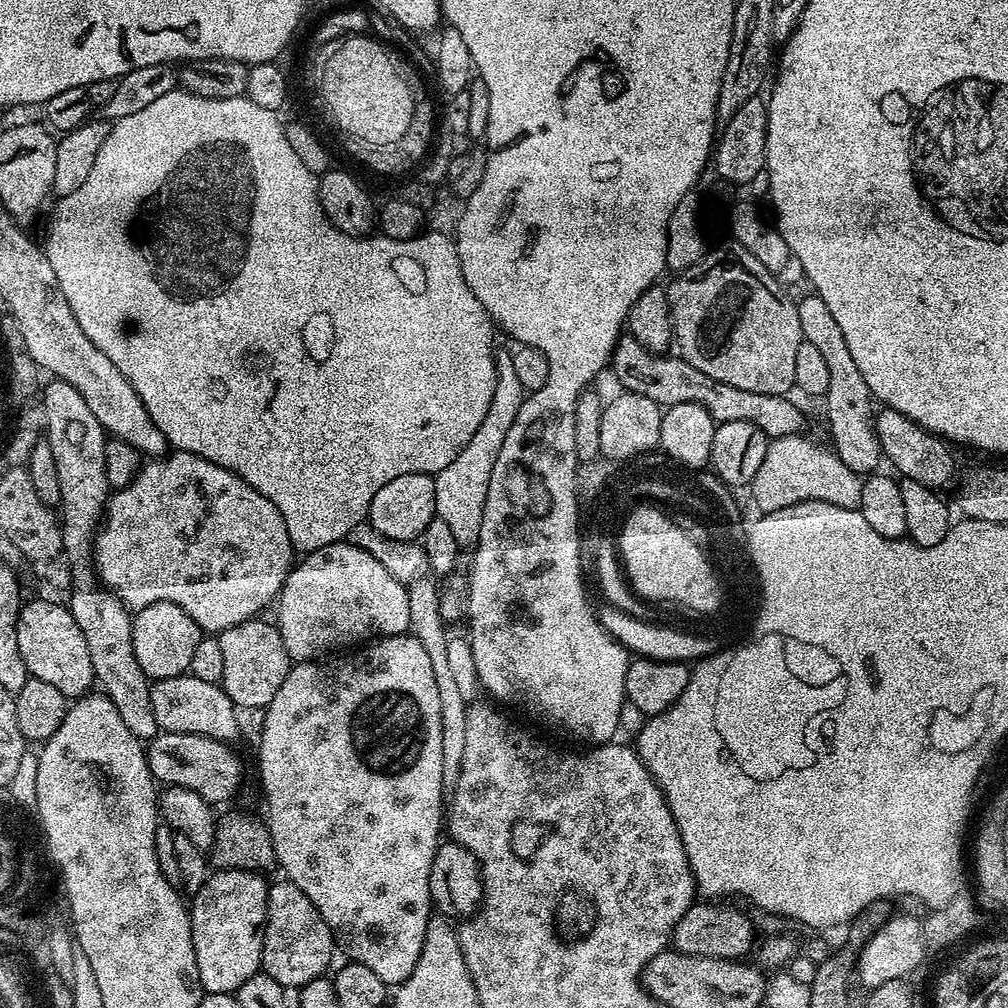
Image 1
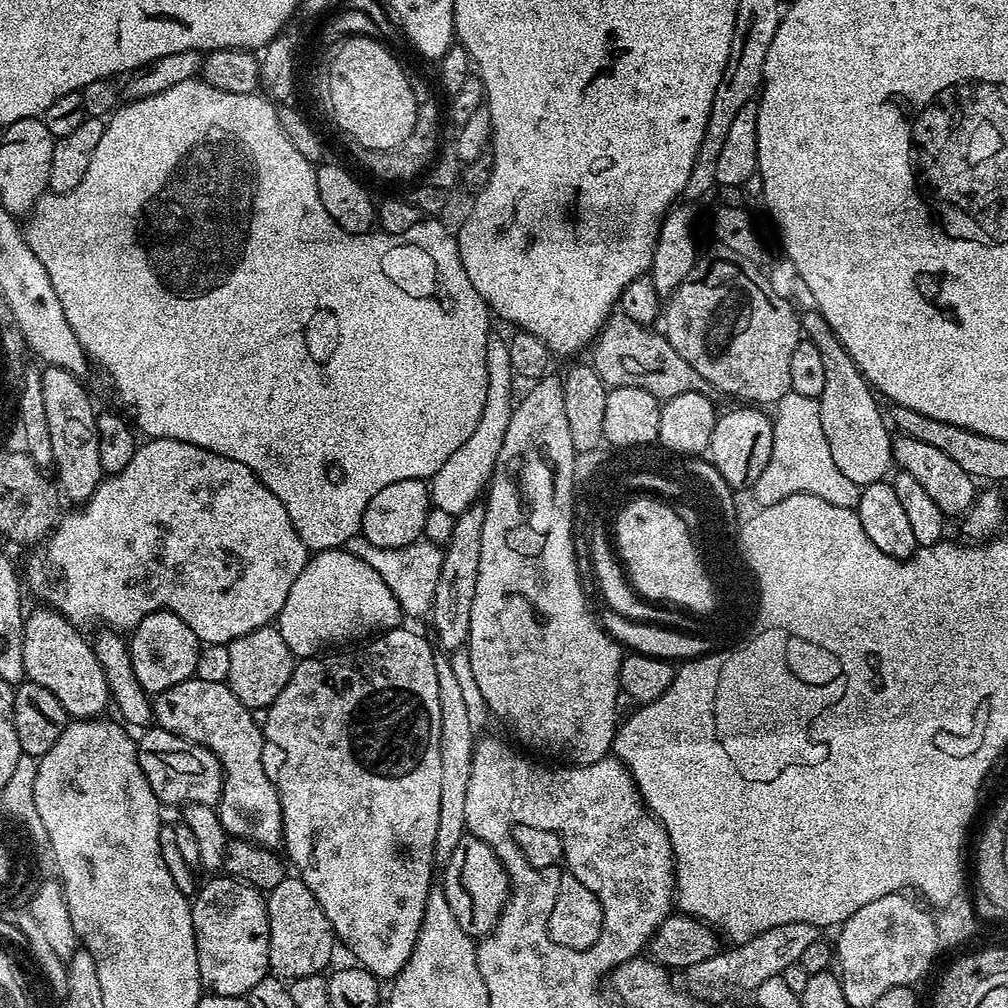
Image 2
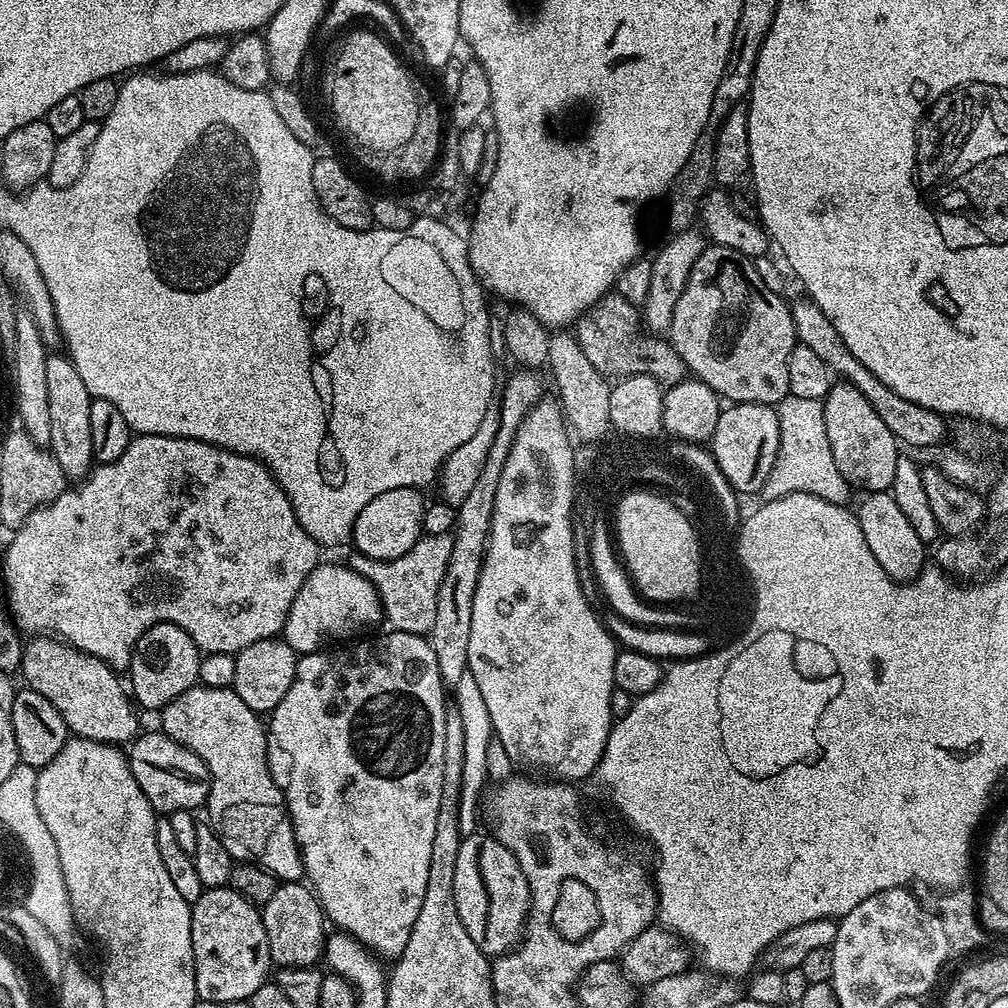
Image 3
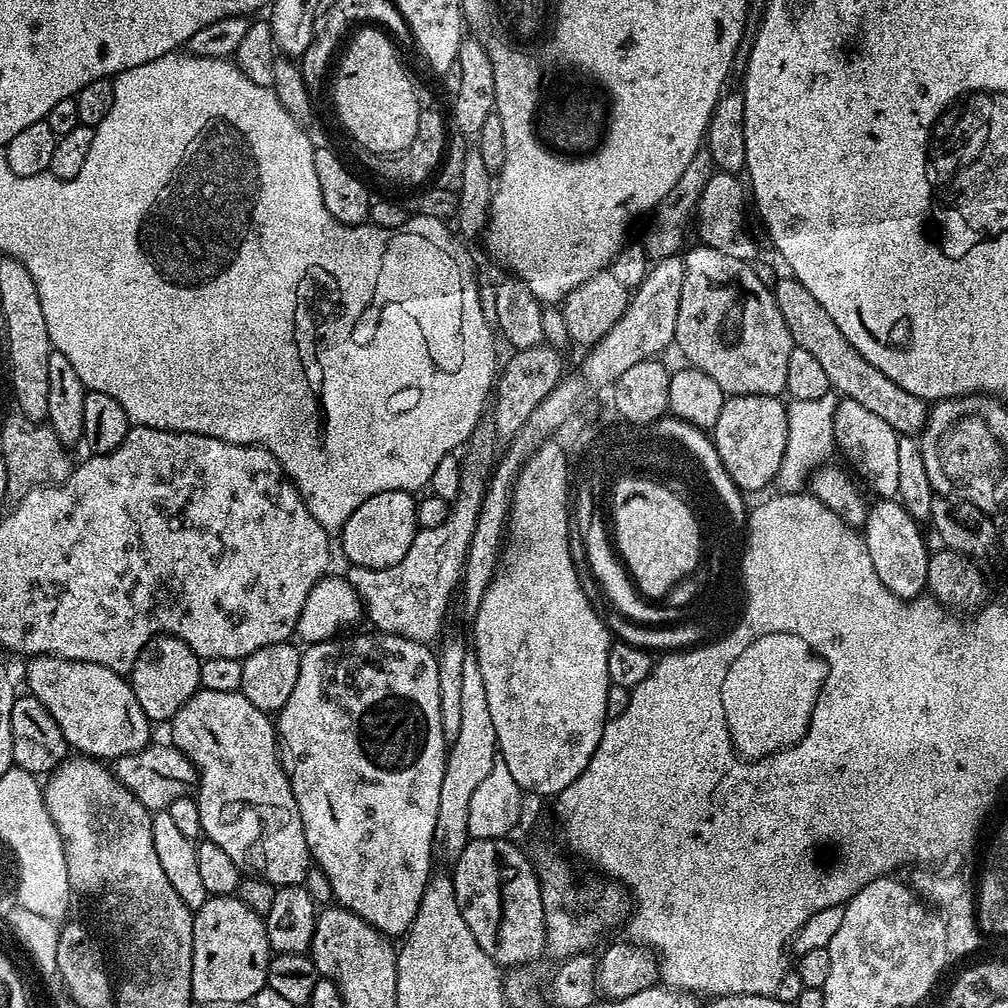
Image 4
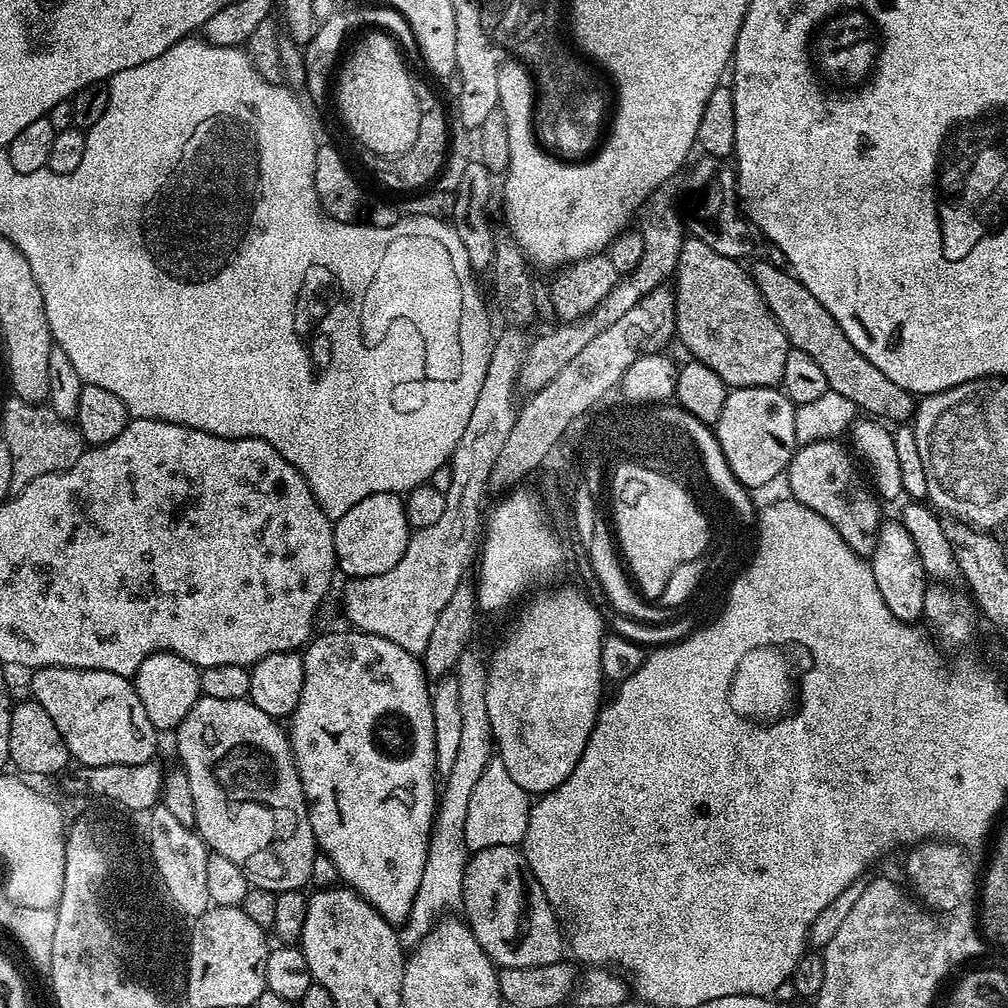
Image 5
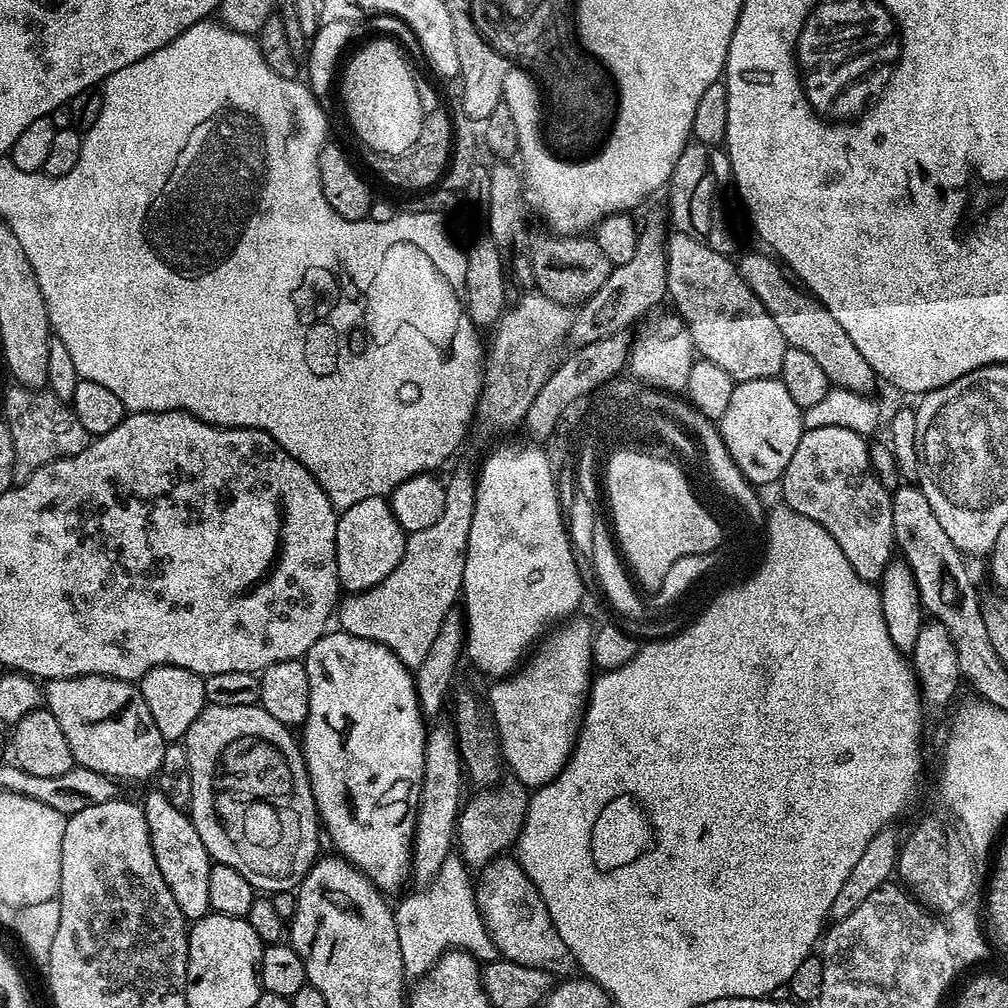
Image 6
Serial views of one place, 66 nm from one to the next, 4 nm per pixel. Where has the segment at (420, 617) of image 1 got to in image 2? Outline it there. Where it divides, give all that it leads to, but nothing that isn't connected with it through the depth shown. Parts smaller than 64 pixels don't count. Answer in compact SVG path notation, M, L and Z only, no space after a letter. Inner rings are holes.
M442 652L436 653L434 670L438 683L438 715L442 718L438 726L438 759L442 761L442 795L438 797L438 834L434 834L434 846L436 847L435 859L443 862L450 858L450 854L454 852L454 846L458 846L458 842L466 834L466 785L470 782L474 730L470 726L470 718L467 717L466 705L464 705L459 683L453 673L449 655Z

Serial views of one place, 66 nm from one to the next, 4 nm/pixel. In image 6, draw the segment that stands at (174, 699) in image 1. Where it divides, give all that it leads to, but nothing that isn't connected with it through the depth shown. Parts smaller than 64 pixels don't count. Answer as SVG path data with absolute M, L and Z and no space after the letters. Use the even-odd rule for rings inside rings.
M208 704L202 710L202 714L198 714L198 718L194 718L190 730L186 730L182 741L186 750L186 758L190 758L190 782L194 782L190 815L198 830L198 838L202 838L202 846L206 846L209 856L215 863L225 864L238 870L238 874L242 874L242 878L246 878L246 882L250 882L253 889L264 894L291 892L299 888L301 882L304 881L305 874L310 871L318 859L316 851L320 848L320 836L322 840L322 828L316 815L314 794L310 790L308 771L304 765L304 753L297 737L295 740L292 735L294 735L293 729L278 722L278 718L270 718L270 714L266 714L266 710L261 708L259 704L254 706L214 706Z

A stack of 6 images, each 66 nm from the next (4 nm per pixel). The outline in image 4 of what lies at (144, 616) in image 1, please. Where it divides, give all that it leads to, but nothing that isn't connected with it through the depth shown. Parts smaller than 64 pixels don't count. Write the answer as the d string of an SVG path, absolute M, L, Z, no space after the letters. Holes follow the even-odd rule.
M156 636L146 642L132 667L130 683L134 698L138 698L138 706L142 706L149 722L171 721L172 716L182 710L184 703L200 688L200 662L194 650L176 636Z

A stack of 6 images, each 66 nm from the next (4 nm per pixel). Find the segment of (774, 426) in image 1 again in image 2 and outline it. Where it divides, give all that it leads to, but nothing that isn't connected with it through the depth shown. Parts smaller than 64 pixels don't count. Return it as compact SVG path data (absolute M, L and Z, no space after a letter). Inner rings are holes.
M613 311L609 316L590 348L590 363L609 389L638 386L638 390L654 394L661 402L678 398L678 394L704 392L706 385L702 374L698 374L698 370L694 370L694 366L670 346L664 335L652 331L656 330L634 322L634 318L622 311Z

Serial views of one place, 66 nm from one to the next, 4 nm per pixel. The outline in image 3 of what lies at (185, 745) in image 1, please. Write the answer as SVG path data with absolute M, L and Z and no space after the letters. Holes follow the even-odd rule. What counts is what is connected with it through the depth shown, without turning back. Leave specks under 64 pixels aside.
M141 731L136 739L131 741L126 752L130 770L138 786L142 786L142 794L146 794L150 806L157 814L196 810L199 804L201 807L207 801L212 785L212 775L208 773L206 762L202 762L198 754L186 750L186 746L174 742L164 731L155 731Z

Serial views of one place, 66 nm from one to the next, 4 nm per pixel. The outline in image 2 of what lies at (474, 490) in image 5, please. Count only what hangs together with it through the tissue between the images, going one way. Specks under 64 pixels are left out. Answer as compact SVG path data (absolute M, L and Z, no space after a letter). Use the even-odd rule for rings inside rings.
M357 534L345 542L343 549L356 555L362 562L366 562L366 565L372 566L378 572L382 581L390 588L393 597L397 599L398 606L405 617L427 617L431 613L434 585L438 582L438 570L442 570L444 557L444 549L441 545L431 544L429 540L421 538L410 546L379 548L371 544L366 537Z

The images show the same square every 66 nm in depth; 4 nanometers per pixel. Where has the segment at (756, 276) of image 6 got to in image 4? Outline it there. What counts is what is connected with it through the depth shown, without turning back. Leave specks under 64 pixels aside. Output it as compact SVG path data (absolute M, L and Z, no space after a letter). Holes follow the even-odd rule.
M787 279L774 284L778 310L782 310L782 318L786 318L793 345L814 354L814 359L822 365L829 389L845 400L858 402L863 409L870 410L892 426L900 436L915 437L923 432L924 425L928 423L929 401L918 398L918 394L910 394L910 390L902 390L902 386L898 386L898 382L890 382L890 378L886 378L878 366L870 366L870 362L866 362L866 358L862 358L862 354L858 354L858 350L846 342L846 334L838 330L834 318L826 314L822 302L818 302L818 298L814 298L814 294L810 294L802 282Z

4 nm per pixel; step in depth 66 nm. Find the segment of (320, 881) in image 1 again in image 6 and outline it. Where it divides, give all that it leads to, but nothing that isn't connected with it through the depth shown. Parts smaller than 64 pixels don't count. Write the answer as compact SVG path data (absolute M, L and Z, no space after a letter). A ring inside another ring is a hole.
M343 630L325 631L324 635L310 646L310 650L302 658L306 666L306 674L310 678L310 710L306 714L302 725L302 751L304 753L304 765L308 771L310 790L314 794L316 803L316 815L323 831L332 839L332 844L337 853L345 860L355 864L357 870L368 879L372 885L385 894L396 892L410 876L412 862L412 835L416 833L416 807L420 801L420 783L422 782L422 770L424 769L424 747L428 737L426 717L420 710L420 700L416 697L413 673L396 655L379 644L358 638L354 634Z

